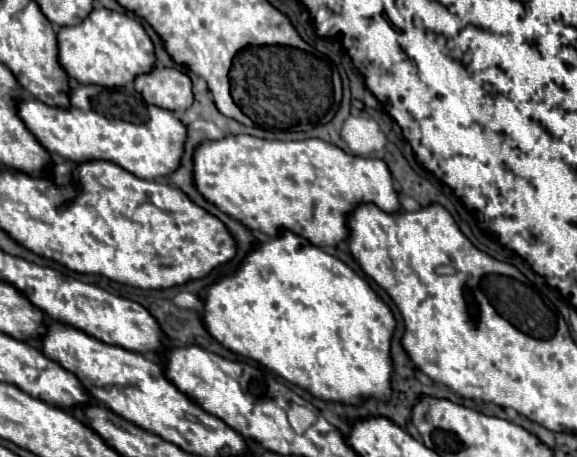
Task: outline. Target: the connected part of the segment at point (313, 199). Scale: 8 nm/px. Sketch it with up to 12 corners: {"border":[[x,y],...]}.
{"border":[[322,139],[194,147],[198,193],[314,245],[360,203],[398,211],[384,161]]}

